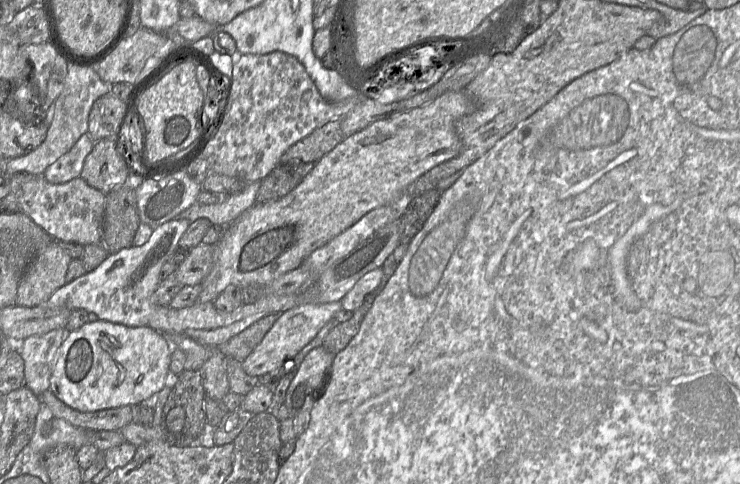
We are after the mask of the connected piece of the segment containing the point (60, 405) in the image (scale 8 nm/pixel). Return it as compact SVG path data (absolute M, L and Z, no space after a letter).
M50 389L39 396L58 418L78 428L93 431L120 431L132 422L132 407L123 406L97 412L80 412L60 401Z

